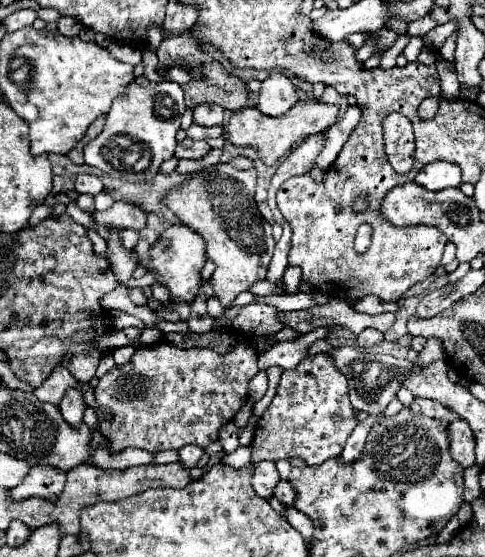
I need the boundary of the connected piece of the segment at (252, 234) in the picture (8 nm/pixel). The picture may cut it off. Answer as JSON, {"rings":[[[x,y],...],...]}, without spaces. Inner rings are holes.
{"rings":[[[220,167],[214,171],[204,169],[194,175],[196,177],[188,183],[170,191],[166,195],[166,203],[182,223],[204,237],[208,259],[216,263],[216,271],[210,279],[214,285],[214,295],[224,307],[232,307],[240,293],[266,279],[266,267],[270,265],[276,245],[272,225],[260,215],[254,201],[256,169],[238,171],[232,167],[232,173],[224,173],[224,167]]]}

